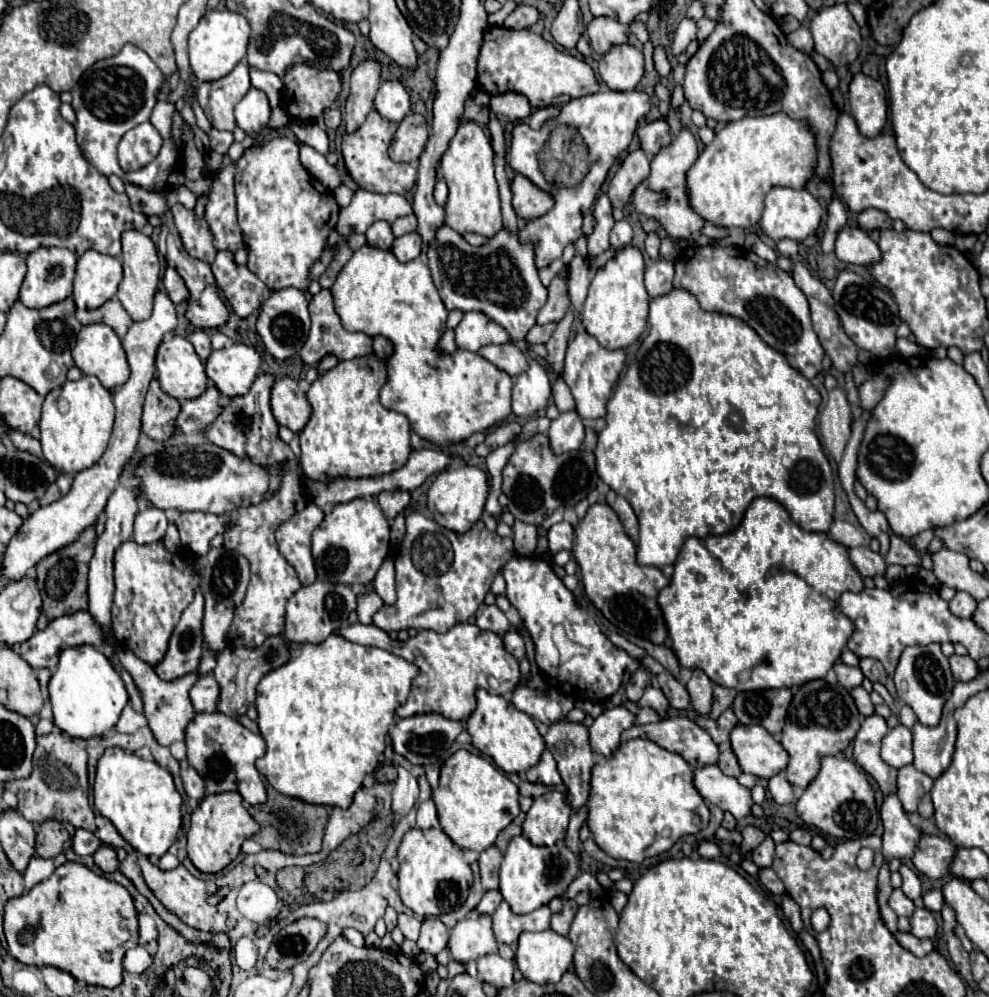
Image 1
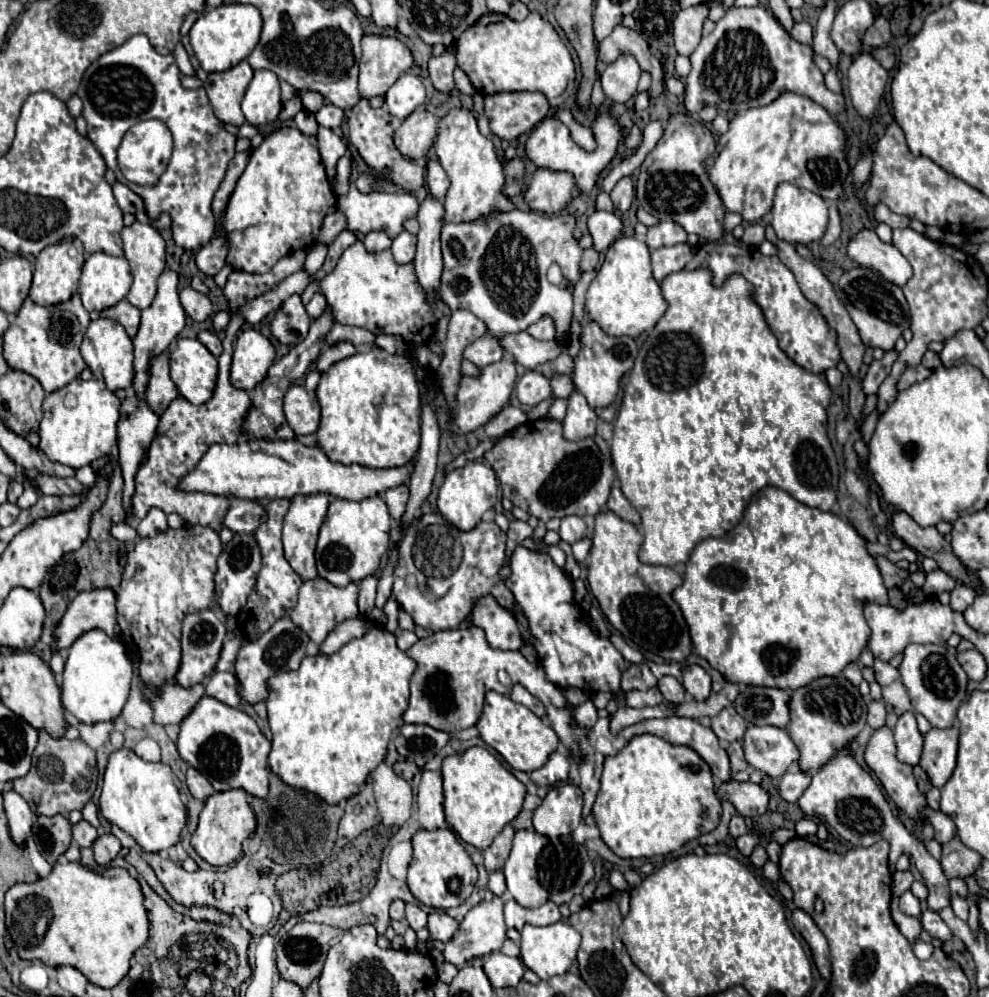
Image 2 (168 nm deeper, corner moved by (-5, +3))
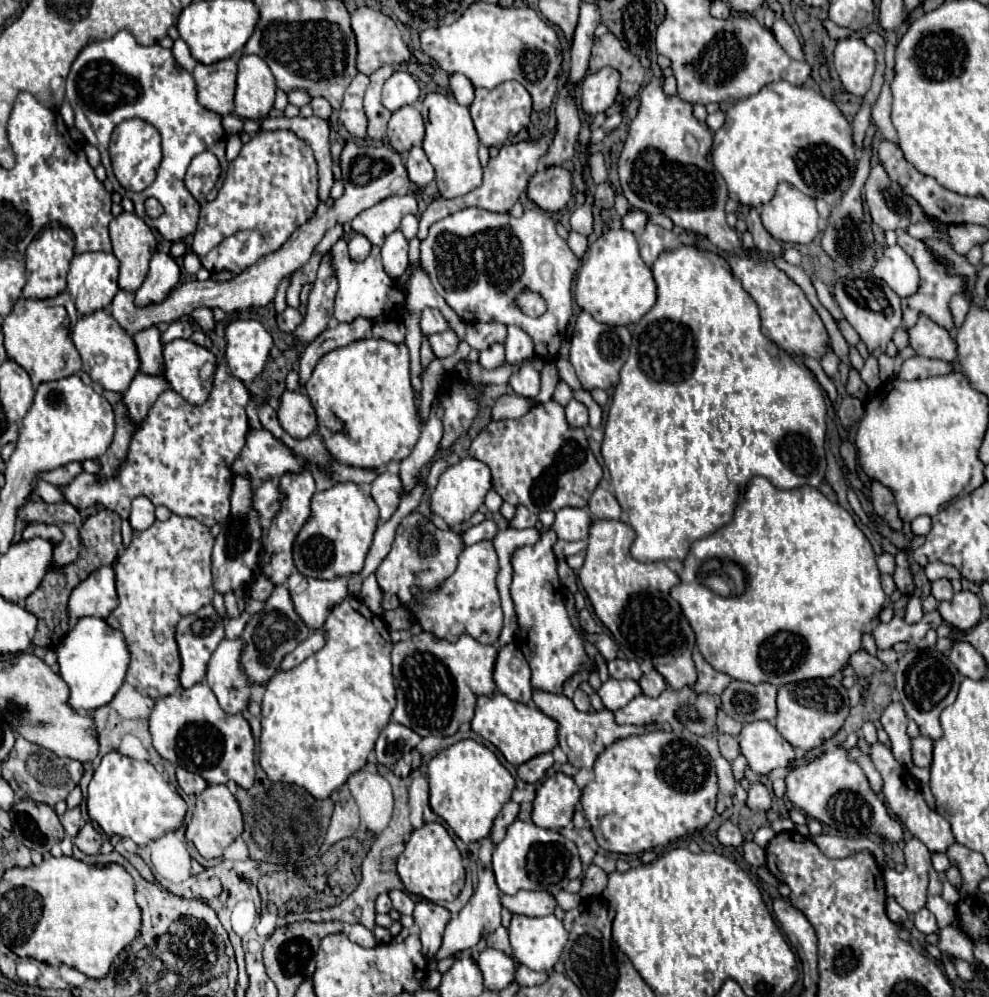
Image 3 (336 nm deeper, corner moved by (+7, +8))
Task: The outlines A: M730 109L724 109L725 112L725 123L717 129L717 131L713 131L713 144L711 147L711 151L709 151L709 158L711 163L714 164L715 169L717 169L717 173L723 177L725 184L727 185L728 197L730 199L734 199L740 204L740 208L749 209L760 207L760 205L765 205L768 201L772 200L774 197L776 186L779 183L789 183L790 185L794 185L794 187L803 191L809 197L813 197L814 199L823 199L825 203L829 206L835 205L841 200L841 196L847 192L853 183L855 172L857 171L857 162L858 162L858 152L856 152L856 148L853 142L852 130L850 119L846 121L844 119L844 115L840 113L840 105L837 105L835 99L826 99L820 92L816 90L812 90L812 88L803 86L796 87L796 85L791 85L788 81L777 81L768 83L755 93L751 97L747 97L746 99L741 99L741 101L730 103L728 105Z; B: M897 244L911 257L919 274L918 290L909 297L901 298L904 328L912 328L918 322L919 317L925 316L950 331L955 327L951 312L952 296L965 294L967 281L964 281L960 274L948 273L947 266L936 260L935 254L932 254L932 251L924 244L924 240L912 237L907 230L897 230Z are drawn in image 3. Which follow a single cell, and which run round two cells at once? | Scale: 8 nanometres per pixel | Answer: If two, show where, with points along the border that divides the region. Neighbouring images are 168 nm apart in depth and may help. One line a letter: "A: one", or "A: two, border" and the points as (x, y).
A: one
B: one

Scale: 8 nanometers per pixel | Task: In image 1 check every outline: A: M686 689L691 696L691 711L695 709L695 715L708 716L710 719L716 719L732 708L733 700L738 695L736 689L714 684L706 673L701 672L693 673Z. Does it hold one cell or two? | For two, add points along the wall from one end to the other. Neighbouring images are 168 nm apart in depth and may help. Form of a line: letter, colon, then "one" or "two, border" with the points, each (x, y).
A: two, border (714, 684), (712, 703), (708, 715)

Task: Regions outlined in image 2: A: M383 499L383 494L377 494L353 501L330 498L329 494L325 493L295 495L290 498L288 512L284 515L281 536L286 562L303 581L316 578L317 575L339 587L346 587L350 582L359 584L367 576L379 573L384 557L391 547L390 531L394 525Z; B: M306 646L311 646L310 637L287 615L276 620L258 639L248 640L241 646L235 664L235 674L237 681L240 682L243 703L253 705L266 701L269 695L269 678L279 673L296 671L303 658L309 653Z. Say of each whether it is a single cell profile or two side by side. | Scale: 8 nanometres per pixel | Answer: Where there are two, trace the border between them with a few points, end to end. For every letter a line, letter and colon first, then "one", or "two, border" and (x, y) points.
A: two, border (330, 498), (325, 517), (319, 527), (314, 548), (314, 562), (317, 574)
B: one

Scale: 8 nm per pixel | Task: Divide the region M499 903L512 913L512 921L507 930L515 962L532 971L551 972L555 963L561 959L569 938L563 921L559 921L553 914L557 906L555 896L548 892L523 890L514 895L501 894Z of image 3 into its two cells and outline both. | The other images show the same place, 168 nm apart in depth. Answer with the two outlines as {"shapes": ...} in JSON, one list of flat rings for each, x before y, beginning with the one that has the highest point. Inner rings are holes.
{"shapes":[[[521,891,514,895,501,894,499,903,512,913,526,917,545,917,553,914,557,906,555,896,548,892]],[[554,914,546,915,545,917,512,915,511,920,507,930,515,962,532,969,532,971,551,972,555,963,561,959,563,949,569,938,563,921,559,921]]]}

